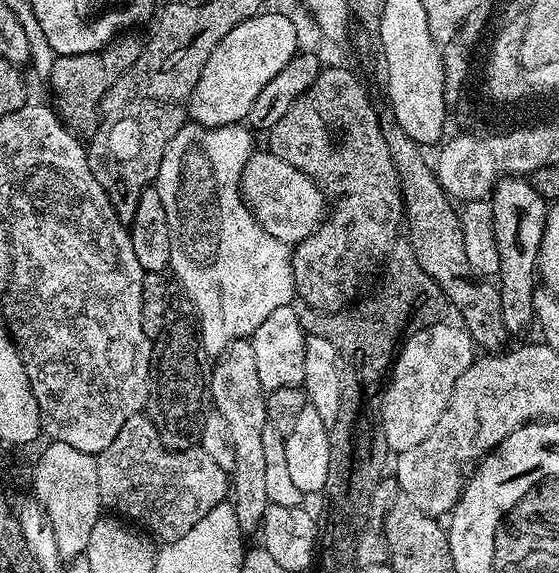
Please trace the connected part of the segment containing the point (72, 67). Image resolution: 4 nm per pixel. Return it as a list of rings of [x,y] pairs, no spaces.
[[[127,33],[99,51],[80,55],[61,55],[56,58],[49,80],[51,91],[55,94],[54,106],[57,108],[59,118],[76,136],[90,137],[95,134],[95,130],[99,127],[99,112],[105,93],[109,93],[117,77],[121,77],[121,73],[129,70],[133,61],[137,61],[137,57],[141,57],[143,49],[141,39],[139,43],[135,33]]]

